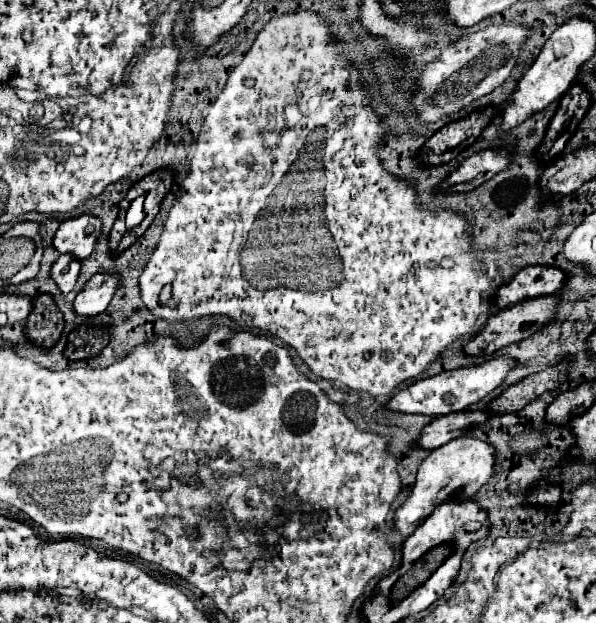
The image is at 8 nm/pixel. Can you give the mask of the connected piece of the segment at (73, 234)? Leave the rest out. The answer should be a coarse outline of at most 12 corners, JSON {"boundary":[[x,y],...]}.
{"boundary":[[66,218],[54,248],[84,260],[102,234],[102,218]]}

